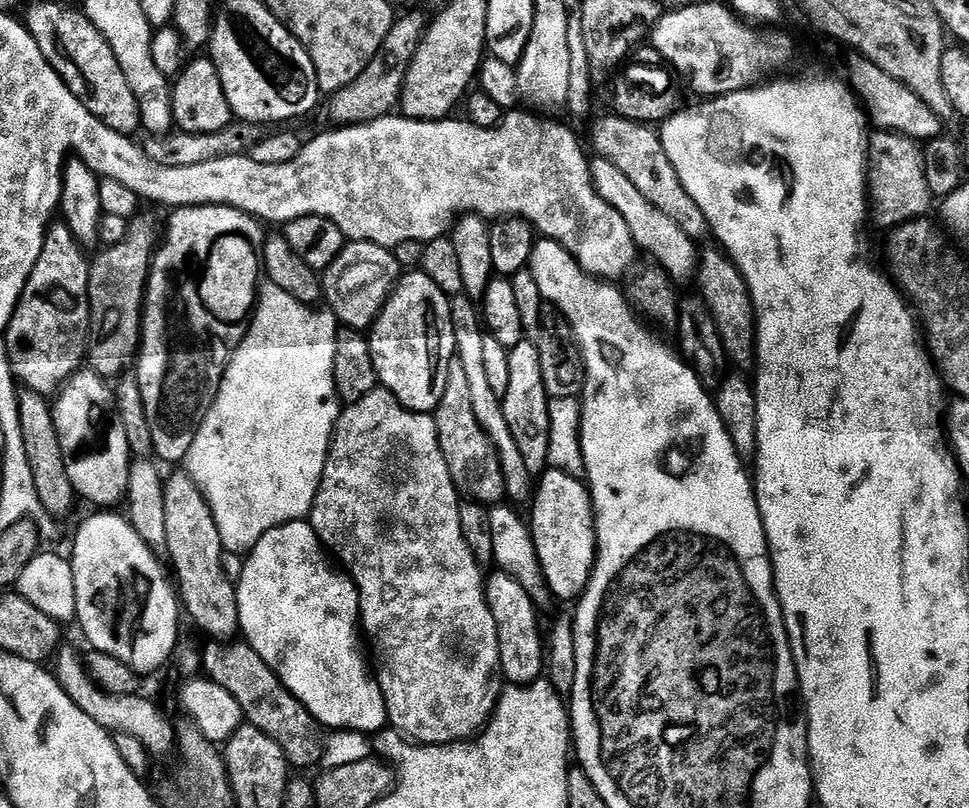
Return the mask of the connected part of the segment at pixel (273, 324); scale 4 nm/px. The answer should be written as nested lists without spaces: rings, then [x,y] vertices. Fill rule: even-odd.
[[[265,283],[263,287],[259,289],[258,299],[256,307],[252,313],[252,323],[248,326],[248,332],[244,335],[244,341],[235,348],[232,354],[232,359],[228,362],[228,369],[224,372],[224,377],[220,383],[220,389],[216,395],[216,401],[210,406],[210,410],[206,414],[206,418],[202,422],[202,426],[198,430],[198,434],[194,438],[194,446],[190,446],[188,451],[188,458],[186,461],[186,471],[188,477],[194,481],[198,486],[198,490],[206,498],[206,502],[210,506],[210,510],[214,514],[214,522],[218,526],[218,534],[222,538],[222,546],[224,547],[225,553],[232,554],[232,552],[241,552],[241,554],[247,554],[251,552],[252,547],[258,543],[264,535],[270,530],[274,530],[278,526],[283,524],[289,524],[295,520],[305,519],[311,513],[312,507],[314,506],[314,498],[318,494],[318,486],[320,485],[320,479],[322,478],[322,470],[326,466],[326,458],[328,452],[332,448],[332,434],[336,431],[336,420],[341,414],[342,405],[339,396],[336,394],[336,387],[334,386],[334,347],[326,346],[326,348],[316,348],[316,310],[313,307],[304,305],[294,298],[290,298],[290,294],[286,294],[286,290],[278,290],[278,286],[273,284]]]

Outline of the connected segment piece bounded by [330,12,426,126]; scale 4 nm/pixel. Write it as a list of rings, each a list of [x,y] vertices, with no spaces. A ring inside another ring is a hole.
[[[408,12],[405,16],[397,15],[390,26],[390,34],[386,34],[386,42],[374,54],[370,66],[350,82],[342,90],[331,93],[332,116],[340,126],[351,126],[353,124],[369,124],[389,115],[399,105],[400,95],[406,82],[406,74],[412,65],[412,59],[416,53],[416,47],[424,39],[426,31],[426,16],[420,12]]]

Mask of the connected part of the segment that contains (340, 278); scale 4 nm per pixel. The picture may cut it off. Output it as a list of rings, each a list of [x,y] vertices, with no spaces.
[[[353,240],[345,243],[342,254],[338,254],[338,258],[334,258],[332,265],[322,273],[324,300],[343,327],[368,330],[380,317],[380,311],[392,296],[392,289],[401,275],[402,269],[393,249],[374,242]]]

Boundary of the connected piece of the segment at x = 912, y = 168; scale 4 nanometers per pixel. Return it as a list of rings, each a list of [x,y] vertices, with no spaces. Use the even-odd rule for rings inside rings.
[[[896,130],[873,131],[868,141],[868,167],[870,208],[874,213],[874,220],[876,216],[877,222],[885,230],[929,215],[934,197],[930,182],[926,182],[924,149],[915,139],[901,135]]]

